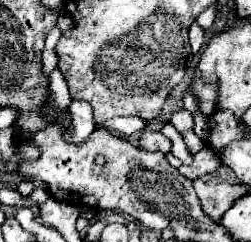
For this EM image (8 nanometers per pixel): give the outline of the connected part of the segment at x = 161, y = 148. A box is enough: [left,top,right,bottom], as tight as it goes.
[139,130,171,154]

